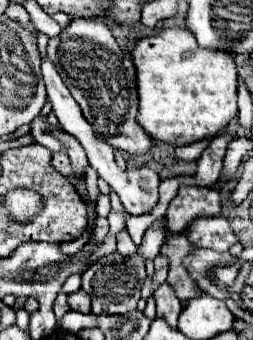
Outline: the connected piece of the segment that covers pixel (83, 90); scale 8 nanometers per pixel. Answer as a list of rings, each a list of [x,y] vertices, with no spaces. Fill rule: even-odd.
[[[74,18],[58,38],[50,38],[48,56],[100,140],[130,154],[146,154],[152,148],[152,138],[136,122],[138,90],[132,56],[118,46],[100,18]]]

